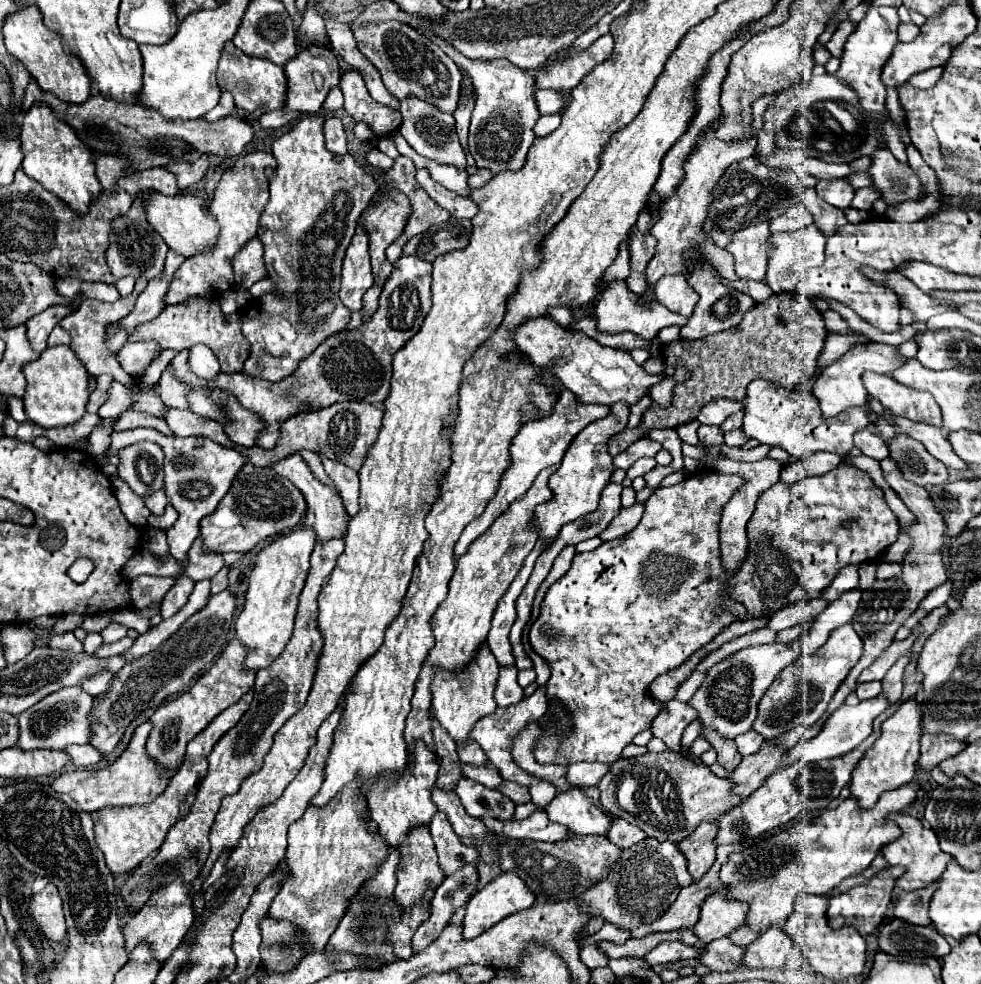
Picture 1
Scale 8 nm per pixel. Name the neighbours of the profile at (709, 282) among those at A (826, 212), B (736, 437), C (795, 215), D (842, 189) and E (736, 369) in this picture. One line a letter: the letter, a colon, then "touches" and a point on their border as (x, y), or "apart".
A: apart
B: apart
C: apart
D: apart
E: touches (720, 330)

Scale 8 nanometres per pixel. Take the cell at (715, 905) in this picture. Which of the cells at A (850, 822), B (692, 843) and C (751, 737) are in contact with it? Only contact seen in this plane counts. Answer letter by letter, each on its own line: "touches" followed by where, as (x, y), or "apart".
A: touches (740, 900)
B: apart
C: apart

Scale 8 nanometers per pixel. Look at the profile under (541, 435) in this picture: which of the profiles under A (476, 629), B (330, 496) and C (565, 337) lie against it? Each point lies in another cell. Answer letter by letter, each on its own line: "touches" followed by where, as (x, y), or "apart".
A: touches (506, 508)
B: apart
C: touches (582, 402)

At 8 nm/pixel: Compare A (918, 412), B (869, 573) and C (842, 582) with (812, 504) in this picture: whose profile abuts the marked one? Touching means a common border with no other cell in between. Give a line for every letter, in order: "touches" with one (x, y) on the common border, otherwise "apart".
A: apart
B: touches (866, 562)
C: touches (835, 576)

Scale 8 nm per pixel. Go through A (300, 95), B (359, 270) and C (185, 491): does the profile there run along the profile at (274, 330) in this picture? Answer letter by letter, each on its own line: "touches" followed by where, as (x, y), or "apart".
A: touches (311, 114)
B: touches (341, 269)
C: apart

